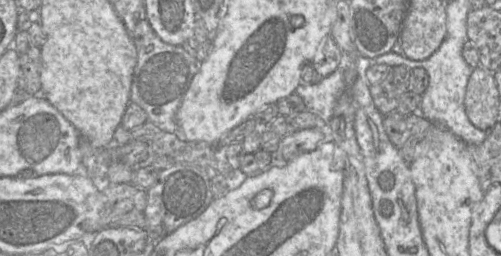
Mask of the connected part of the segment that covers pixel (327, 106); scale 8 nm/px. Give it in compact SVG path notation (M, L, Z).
M342 68L323 77L319 83L300 83L296 92L303 99L306 111L317 112L325 121L329 121L339 98L347 89Z

